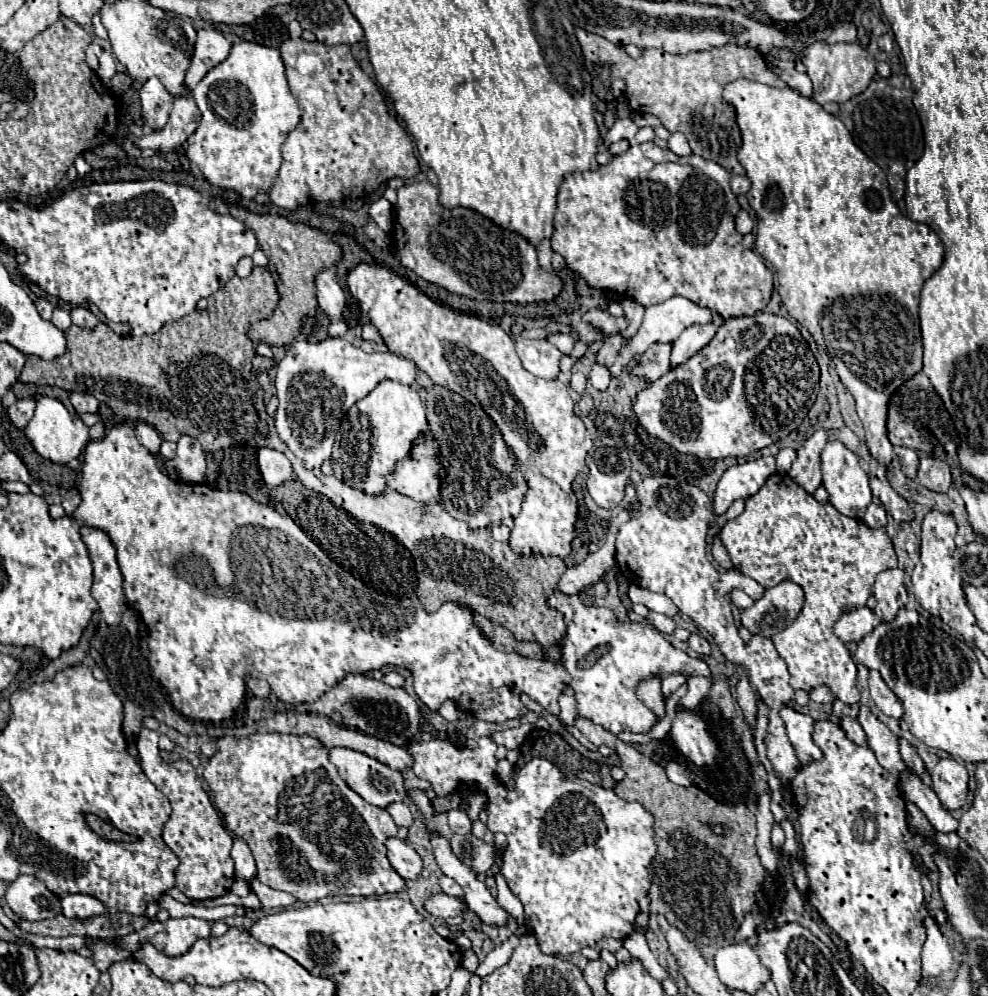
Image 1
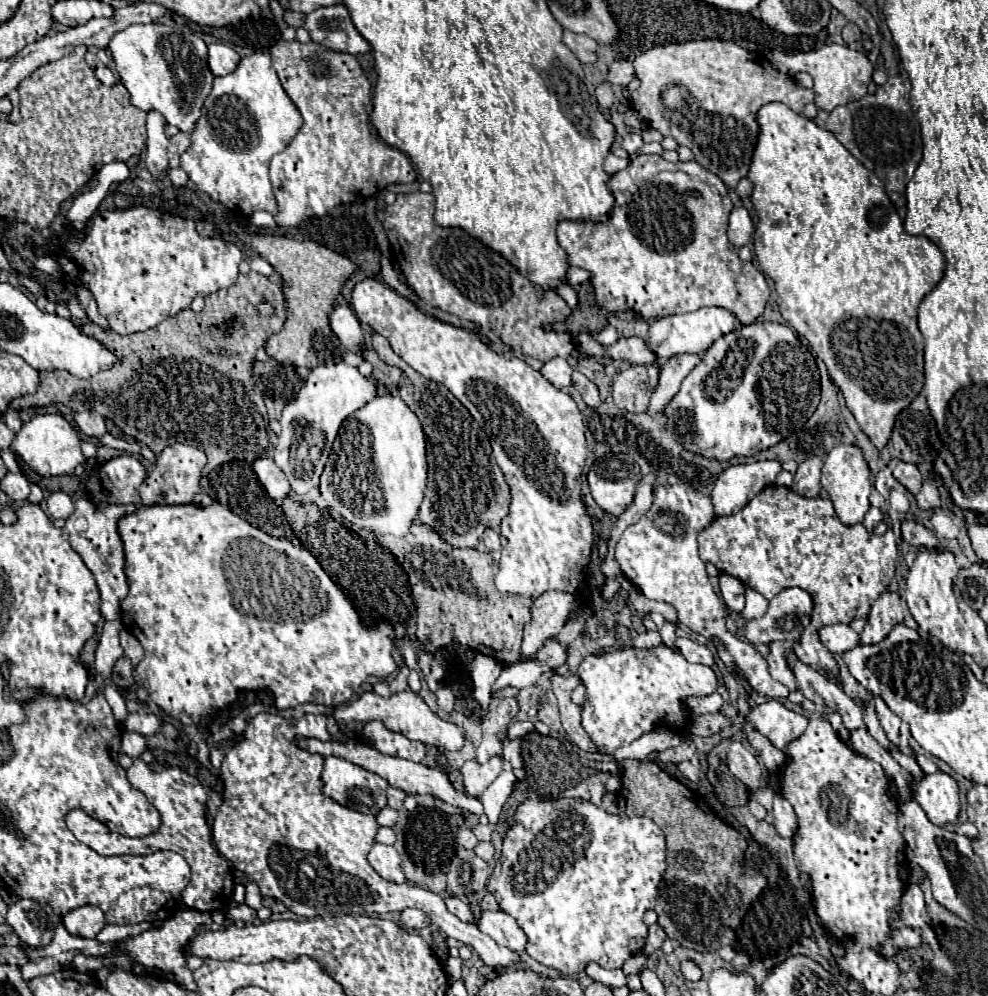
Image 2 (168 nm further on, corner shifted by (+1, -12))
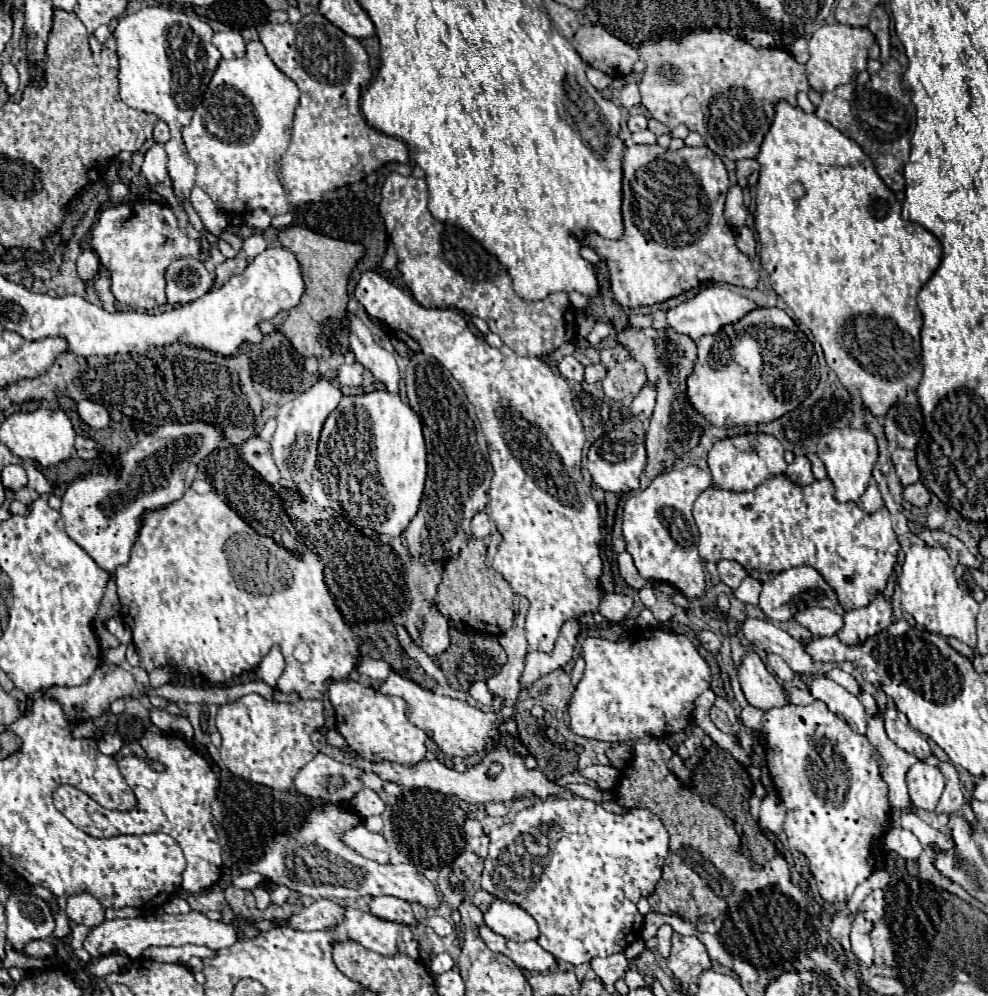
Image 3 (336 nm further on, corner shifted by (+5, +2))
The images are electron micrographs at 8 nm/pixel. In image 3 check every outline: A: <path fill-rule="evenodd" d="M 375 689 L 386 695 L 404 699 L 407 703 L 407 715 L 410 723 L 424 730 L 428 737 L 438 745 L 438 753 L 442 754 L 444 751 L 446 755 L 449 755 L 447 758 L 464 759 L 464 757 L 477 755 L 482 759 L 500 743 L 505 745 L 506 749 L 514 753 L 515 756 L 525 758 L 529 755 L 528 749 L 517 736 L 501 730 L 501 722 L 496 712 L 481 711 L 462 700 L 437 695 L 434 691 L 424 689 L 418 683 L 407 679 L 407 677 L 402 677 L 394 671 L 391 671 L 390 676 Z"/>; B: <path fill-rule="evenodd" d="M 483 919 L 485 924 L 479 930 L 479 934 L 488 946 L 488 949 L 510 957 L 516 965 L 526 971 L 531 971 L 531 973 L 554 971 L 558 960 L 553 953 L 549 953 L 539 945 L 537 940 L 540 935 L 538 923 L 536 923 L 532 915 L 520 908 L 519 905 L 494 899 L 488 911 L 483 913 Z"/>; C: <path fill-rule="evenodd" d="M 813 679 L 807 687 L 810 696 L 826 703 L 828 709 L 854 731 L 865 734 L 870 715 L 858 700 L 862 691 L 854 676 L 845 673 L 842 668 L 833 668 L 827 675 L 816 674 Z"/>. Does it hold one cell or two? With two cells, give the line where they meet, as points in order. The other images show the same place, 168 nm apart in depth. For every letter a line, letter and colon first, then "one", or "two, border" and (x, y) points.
A: one
B: two, border (485, 923), (497, 934), (512, 940), (536, 940)
C: two, border (827, 675), (842, 686), (857, 696)

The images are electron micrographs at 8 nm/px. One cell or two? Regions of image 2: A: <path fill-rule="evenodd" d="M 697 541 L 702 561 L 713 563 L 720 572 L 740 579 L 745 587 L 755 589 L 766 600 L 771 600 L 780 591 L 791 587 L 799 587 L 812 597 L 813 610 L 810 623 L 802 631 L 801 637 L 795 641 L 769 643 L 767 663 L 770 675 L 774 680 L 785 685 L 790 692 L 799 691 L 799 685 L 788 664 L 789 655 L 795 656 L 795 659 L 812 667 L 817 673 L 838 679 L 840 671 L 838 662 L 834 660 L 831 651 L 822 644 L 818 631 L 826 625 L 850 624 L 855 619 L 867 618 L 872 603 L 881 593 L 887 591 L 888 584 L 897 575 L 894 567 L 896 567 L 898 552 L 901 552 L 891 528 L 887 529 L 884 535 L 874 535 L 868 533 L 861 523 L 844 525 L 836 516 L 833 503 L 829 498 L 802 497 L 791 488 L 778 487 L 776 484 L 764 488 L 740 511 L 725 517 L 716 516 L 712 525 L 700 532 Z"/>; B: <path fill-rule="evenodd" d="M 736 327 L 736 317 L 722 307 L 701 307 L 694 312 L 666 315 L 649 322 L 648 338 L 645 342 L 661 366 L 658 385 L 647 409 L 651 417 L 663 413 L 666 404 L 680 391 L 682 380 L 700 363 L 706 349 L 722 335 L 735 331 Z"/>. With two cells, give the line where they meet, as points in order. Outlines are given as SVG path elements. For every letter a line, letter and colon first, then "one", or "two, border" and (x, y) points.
A: one
B: two, border (700, 358), (696, 353), (680, 352), (673, 354), (660, 363)

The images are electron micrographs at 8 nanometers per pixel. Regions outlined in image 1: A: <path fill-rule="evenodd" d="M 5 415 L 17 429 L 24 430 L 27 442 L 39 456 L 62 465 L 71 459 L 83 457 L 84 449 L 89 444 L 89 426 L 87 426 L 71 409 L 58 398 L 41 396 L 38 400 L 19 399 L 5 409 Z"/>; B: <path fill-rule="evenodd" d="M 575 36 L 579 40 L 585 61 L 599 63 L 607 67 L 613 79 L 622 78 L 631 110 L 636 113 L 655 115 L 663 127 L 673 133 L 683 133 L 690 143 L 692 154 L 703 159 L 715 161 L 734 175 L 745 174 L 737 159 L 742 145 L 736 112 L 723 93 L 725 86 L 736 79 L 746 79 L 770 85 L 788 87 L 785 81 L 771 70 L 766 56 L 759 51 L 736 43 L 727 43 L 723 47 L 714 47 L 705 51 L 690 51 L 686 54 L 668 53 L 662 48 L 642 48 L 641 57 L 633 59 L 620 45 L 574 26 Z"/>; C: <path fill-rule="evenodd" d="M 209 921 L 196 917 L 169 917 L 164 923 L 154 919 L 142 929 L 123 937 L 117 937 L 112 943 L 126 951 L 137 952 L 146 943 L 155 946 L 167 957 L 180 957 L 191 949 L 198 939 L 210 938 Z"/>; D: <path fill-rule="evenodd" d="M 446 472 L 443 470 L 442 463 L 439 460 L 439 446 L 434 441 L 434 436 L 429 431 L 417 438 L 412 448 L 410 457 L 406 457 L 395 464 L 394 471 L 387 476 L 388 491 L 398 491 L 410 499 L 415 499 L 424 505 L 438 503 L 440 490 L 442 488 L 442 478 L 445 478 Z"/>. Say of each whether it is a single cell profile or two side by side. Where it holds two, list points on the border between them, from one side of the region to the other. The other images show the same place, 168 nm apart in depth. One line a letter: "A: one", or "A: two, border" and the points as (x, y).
A: two, border (36, 400), (32, 417), (26, 423), (24, 429)
B: one
C: one
D: one

